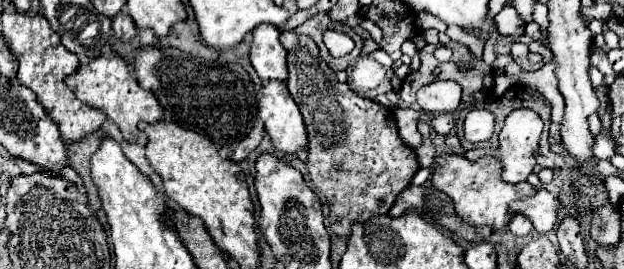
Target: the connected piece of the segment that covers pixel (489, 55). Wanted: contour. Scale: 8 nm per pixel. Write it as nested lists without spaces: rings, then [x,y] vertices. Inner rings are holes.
[[[496,28],[496,31],[494,31],[494,35],[492,35],[492,39],[490,39],[490,41],[487,41],[484,45],[484,50],[483,50],[483,61],[490,65],[493,66],[497,55],[494,51],[494,43],[496,42],[497,38],[498,38],[499,32]]]

